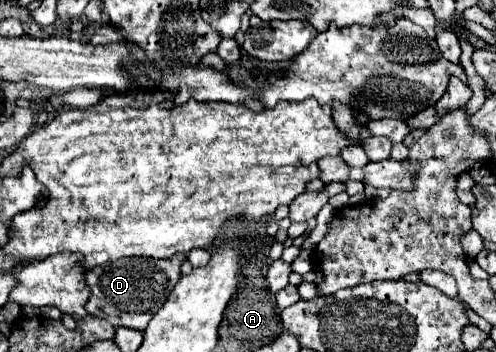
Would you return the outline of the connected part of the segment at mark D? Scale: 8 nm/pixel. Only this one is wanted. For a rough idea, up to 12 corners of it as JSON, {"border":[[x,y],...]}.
{"border":[[186,254],[86,270],[86,312],[144,332]]}

